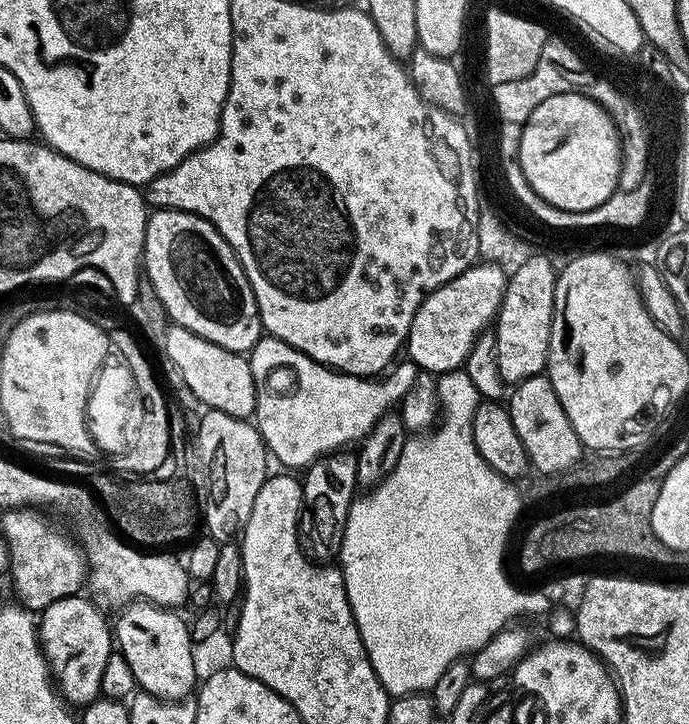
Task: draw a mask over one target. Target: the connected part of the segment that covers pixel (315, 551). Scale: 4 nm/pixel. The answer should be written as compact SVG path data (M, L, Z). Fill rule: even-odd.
M348 454L321 456L308 465L302 476L304 502L298 513L298 535L305 556L316 562L332 562L340 555L340 543L346 530L346 518L358 495L356 461Z

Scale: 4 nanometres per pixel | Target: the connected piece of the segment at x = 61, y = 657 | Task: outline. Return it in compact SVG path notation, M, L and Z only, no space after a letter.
M84 594L67 596L43 609L44 617L38 620L40 647L54 673L59 695L69 705L87 706L101 695L102 670L106 670L106 662L114 655L113 629L109 621L104 621L101 609L93 604Z

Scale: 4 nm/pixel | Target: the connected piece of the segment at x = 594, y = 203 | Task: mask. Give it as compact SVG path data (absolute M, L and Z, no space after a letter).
M580 90L554 93L523 124L520 169L545 202L562 212L590 211L602 206L620 183L620 133L599 102Z

